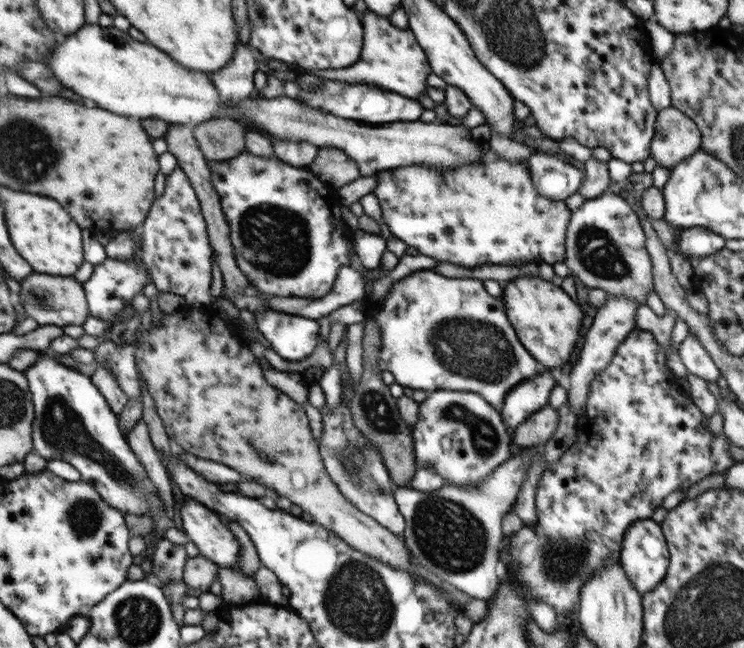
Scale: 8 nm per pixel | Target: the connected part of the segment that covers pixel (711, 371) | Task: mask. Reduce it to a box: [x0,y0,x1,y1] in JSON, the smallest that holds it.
[678,332,721,382]

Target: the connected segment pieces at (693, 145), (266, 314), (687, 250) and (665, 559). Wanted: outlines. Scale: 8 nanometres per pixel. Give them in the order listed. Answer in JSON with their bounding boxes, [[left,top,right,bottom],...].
[[651,106,701,168],[252,310,320,362],[678,228,726,260],[619,518,669,596]]

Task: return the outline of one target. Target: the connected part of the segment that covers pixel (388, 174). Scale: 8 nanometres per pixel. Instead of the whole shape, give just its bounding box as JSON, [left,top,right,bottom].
[372,142,571,269]

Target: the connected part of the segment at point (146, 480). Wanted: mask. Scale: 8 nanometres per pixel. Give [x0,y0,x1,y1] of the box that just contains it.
[24,354,166,523]

